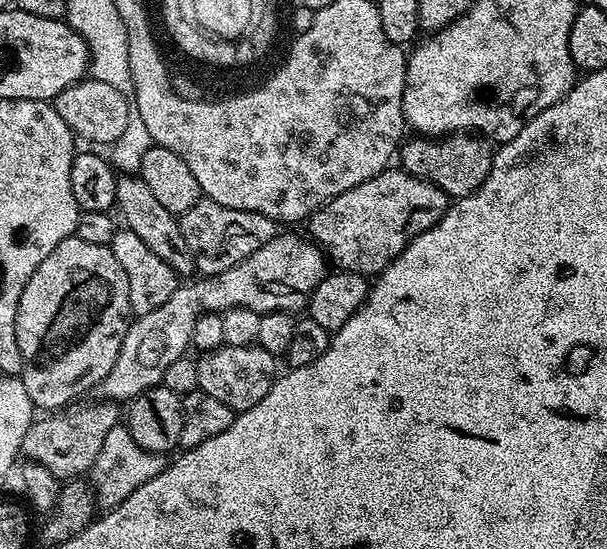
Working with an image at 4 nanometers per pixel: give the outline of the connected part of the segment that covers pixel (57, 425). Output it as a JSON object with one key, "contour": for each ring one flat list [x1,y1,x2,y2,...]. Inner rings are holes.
{"contour":[[101,402,102,404,86,404,83,408,73,407,71,410,58,410,53,414,46,414,43,420,35,419,27,433,24,434,21,455,29,463,39,464,52,474,57,476,59,481,65,482,75,478,82,478,90,471,90,467,96,462,96,454,100,454,100,446,104,444,104,434,120,422,120,408,114,402]]}

